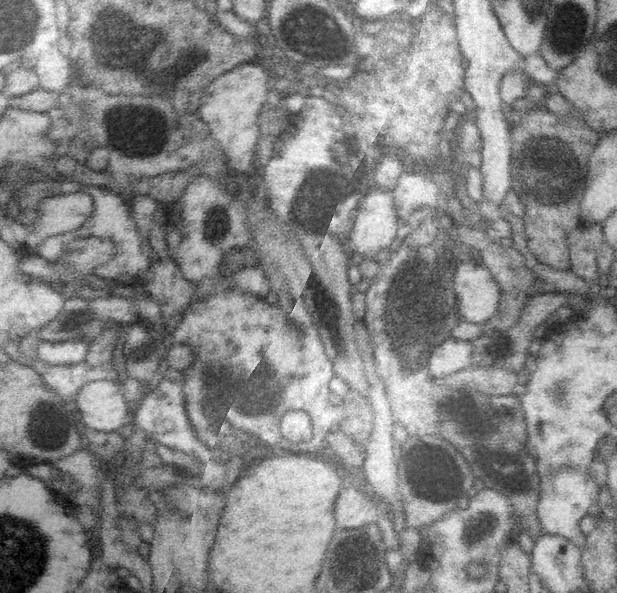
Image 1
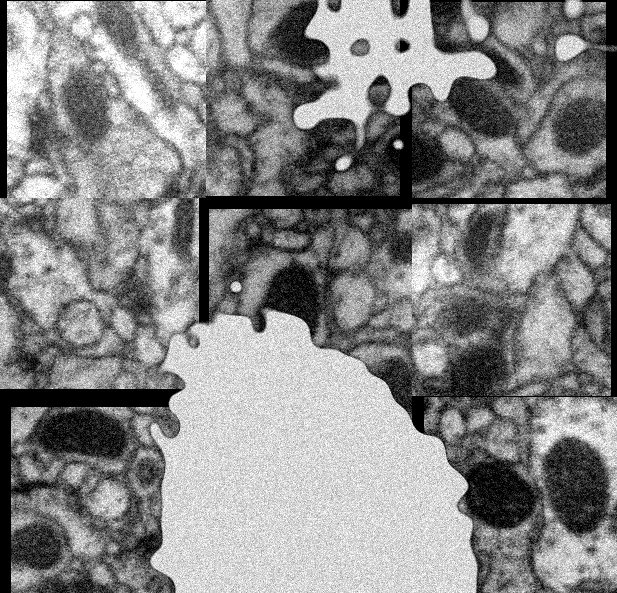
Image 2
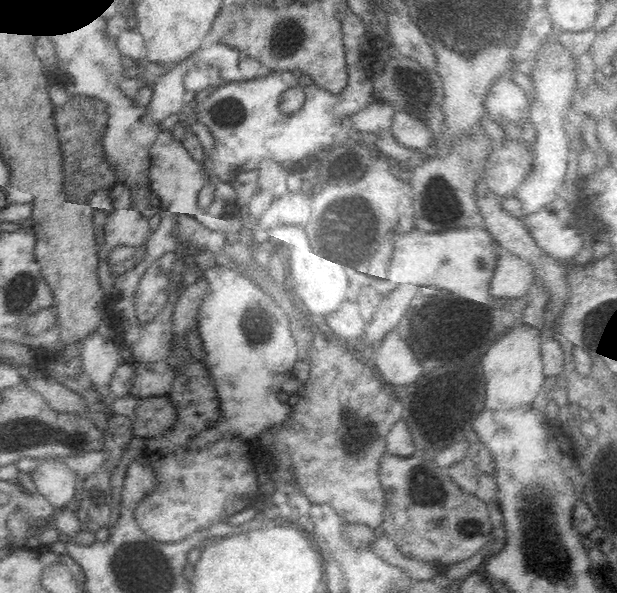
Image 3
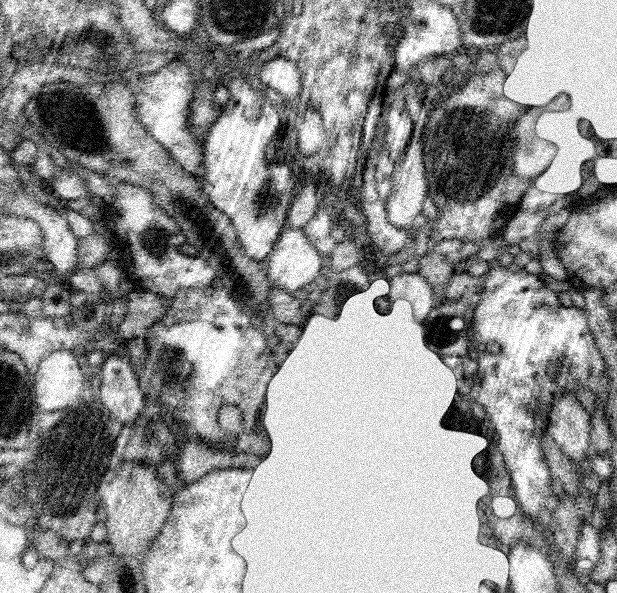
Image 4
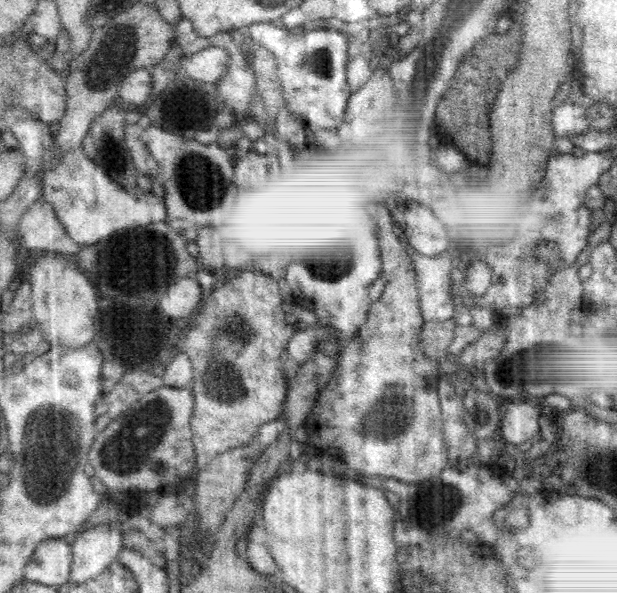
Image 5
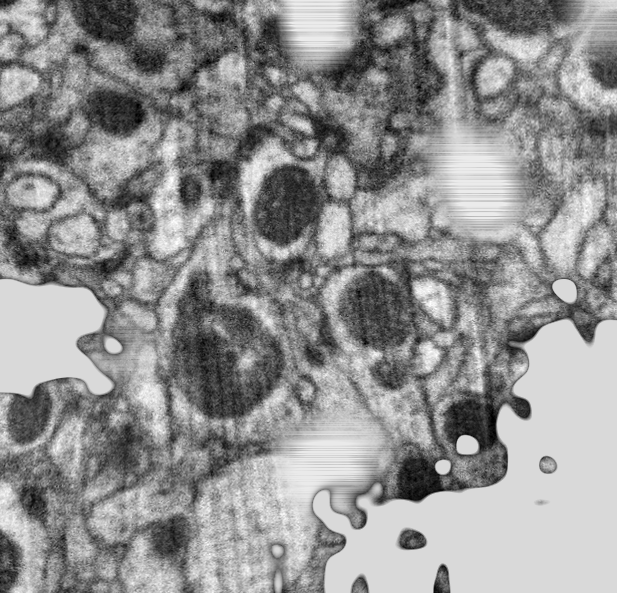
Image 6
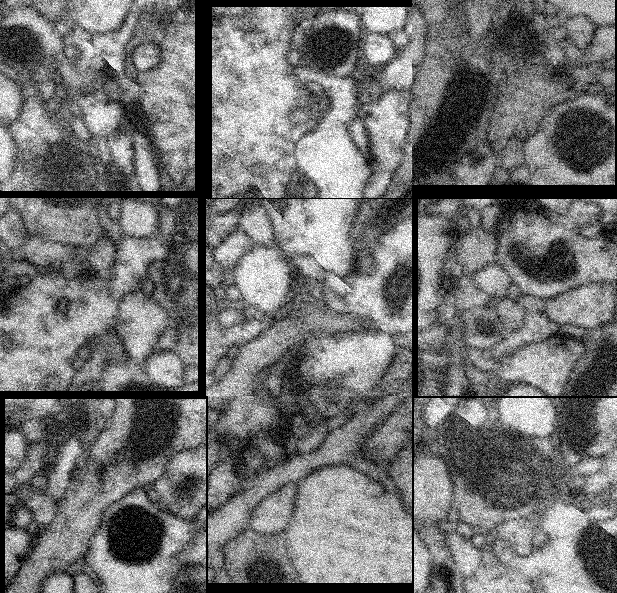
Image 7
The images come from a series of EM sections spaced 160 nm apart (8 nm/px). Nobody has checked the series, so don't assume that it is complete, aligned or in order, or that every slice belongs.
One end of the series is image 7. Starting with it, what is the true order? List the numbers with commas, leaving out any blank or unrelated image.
7, 4, 1, 6, 2, 5, 3

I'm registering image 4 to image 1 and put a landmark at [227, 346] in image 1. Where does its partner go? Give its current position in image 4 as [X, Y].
[163, 319]

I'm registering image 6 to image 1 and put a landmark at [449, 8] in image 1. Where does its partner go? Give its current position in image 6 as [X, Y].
[414, 19]

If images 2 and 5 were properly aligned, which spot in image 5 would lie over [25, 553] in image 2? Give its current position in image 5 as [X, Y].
[602, 474]

